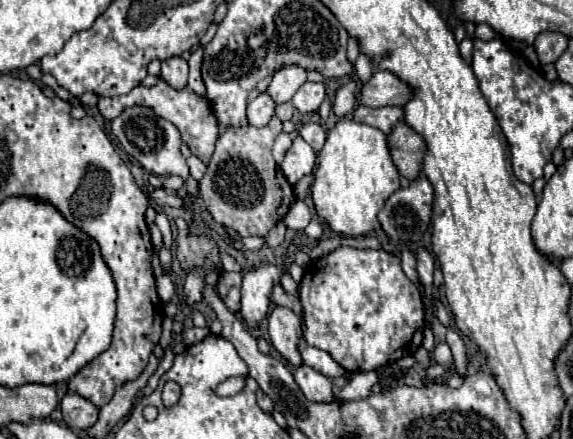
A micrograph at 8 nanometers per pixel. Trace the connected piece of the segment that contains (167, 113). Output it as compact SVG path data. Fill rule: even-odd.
M160 80L156 86L146 88L146 86L136 86L132 88L128 94L124 96L114 96L114 98L100 98L98 100L98 110L102 112L104 118L112 120L114 116L120 116L120 112L128 106L148 106L154 112L158 112L158 116L170 120L174 126L178 126L182 140L190 146L192 154L196 154L204 164L210 162L210 156L214 154L214 144L218 140L218 122L212 114L212 108L208 104L206 98L200 98L198 94L194 94L190 88L182 88L182 92L170 88L164 80Z

